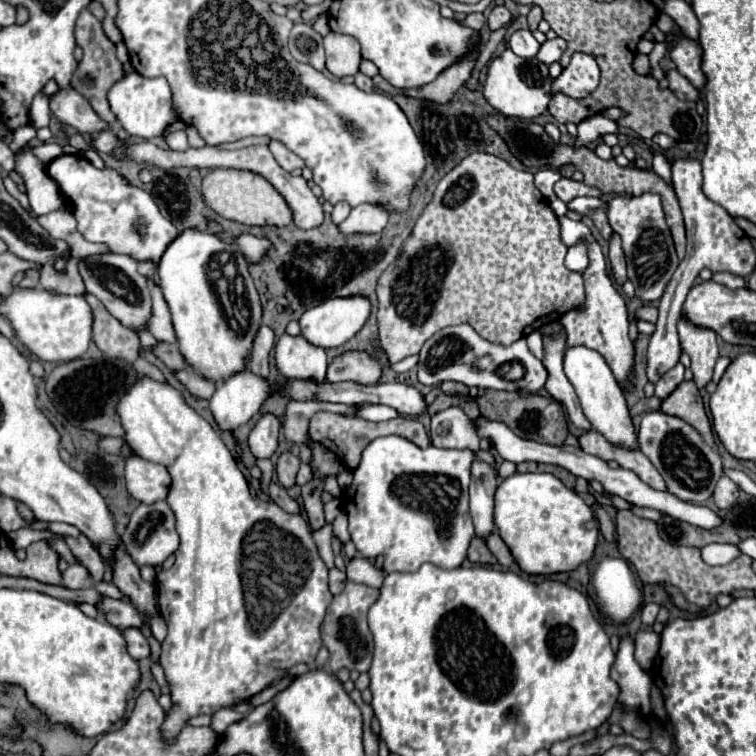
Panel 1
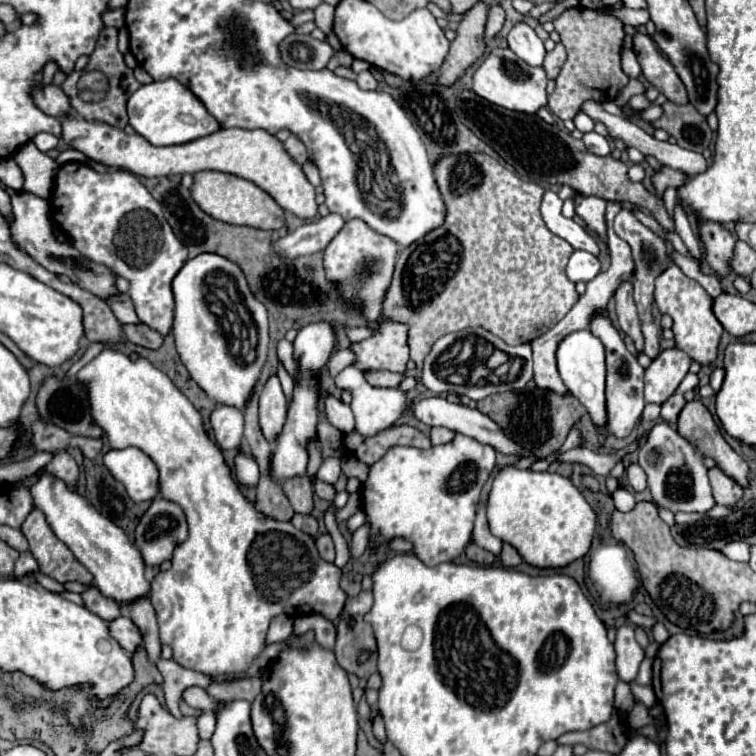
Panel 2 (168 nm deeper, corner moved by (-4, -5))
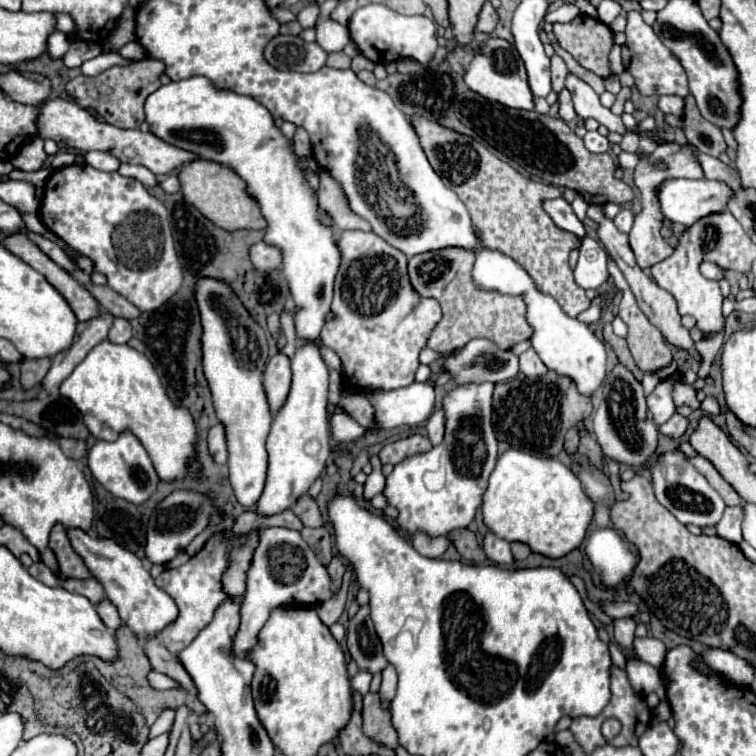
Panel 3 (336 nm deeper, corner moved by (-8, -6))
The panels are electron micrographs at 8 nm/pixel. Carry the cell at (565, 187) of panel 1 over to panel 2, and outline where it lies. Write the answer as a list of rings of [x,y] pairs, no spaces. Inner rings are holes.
[[[578,195],[576,213],[586,221],[588,229],[592,229],[602,241],[606,241],[606,199],[602,197],[584,197]]]

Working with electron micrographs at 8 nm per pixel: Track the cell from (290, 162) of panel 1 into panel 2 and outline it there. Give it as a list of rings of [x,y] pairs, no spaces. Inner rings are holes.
[[[290,135],[290,137],[284,141],[284,145],[286,145],[286,151],[288,151],[300,165],[306,163],[306,159],[308,159],[306,147],[302,145],[302,141],[300,141],[296,135]]]

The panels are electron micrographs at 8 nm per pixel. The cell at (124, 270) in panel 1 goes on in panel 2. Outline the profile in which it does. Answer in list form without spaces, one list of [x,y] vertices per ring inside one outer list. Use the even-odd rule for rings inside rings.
[[[18,191],[18,193],[12,193],[12,209],[14,209],[14,217],[16,217],[14,223],[10,223],[14,241],[18,241],[18,245],[22,245],[22,249],[26,249],[26,253],[30,253],[30,257],[34,257],[42,267],[46,267],[48,271],[52,271],[56,275],[68,275],[76,285],[80,285],[82,289],[88,289],[90,293],[94,293],[102,299],[106,299],[118,291],[114,287],[116,275],[110,273],[110,269],[106,269],[104,265],[94,265],[92,261],[86,261],[70,243],[58,243],[54,239],[48,201],[44,201],[42,197],[34,195],[34,193]]]

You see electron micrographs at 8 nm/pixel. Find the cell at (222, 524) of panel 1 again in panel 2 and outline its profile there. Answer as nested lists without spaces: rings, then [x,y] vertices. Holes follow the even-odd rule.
[[[104,347],[78,375],[90,403],[94,423],[104,431],[114,449],[134,445],[142,449],[160,473],[160,495],[178,503],[188,519],[190,535],[176,547],[172,567],[152,579],[150,603],[158,617],[160,641],[170,645],[174,661],[206,675],[246,671],[250,663],[262,653],[268,623],[274,615],[308,615],[320,613],[334,621],[346,601],[340,587],[342,571],[334,563],[318,557],[312,537],[298,531],[290,523],[270,519],[254,509],[254,505],[238,491],[230,469],[224,463],[222,451],[214,445],[202,423],[202,415],[182,395],[166,373],[156,369],[148,359],[132,361],[114,347]]]

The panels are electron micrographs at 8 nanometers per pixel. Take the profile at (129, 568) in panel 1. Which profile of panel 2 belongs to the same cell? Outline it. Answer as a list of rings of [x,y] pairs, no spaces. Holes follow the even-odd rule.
[[[142,599],[142,601],[134,601],[134,605],[128,605],[126,613],[142,633],[142,645],[146,649],[148,661],[156,663],[160,659],[162,645],[158,641],[158,623],[156,623],[154,607],[150,605],[148,599]]]

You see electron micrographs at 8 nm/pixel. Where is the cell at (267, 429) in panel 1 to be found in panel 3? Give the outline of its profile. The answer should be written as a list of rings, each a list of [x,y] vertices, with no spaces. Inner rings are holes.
[[[278,352],[266,364],[264,390],[270,404],[270,412],[276,414],[282,408],[282,402],[286,402],[290,392],[290,360],[282,352]]]

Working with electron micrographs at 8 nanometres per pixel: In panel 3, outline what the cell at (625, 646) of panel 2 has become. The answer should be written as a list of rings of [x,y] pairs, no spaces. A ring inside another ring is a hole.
[[[632,618],[614,620],[614,638],[628,654],[634,652],[634,630],[636,630],[636,624]]]

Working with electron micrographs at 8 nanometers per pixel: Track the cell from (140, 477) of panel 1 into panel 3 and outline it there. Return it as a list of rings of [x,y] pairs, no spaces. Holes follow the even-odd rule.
[[[122,432],[116,442],[98,440],[88,452],[88,466],[94,474],[94,478],[108,492],[112,492],[112,496],[124,498],[132,504],[146,502],[158,486],[158,476],[154,472],[154,466],[152,466],[152,460],[150,460],[148,452],[140,444],[140,440],[130,432]]]

